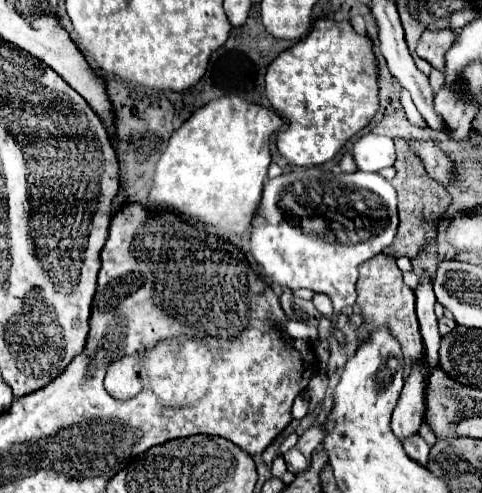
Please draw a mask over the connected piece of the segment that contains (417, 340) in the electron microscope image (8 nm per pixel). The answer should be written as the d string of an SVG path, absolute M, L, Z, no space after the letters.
M377 254L375 258L371 258L359 266L357 306L361 308L361 316L365 318L363 326L359 326L361 338L365 338L377 326L387 326L399 338L407 366L413 366L421 358L423 342L421 342L419 322L417 322L417 314L415 314L415 294L409 286L405 286L403 274L397 268L395 258Z

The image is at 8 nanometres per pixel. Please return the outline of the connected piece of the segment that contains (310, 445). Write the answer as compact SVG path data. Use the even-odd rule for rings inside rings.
M317 424L317 426L313 426L313 428L309 428L301 438L299 438L299 442L295 444L295 448L305 456L305 458L309 458L311 456L311 452L321 444L321 440L325 438L325 428L323 428L323 424Z

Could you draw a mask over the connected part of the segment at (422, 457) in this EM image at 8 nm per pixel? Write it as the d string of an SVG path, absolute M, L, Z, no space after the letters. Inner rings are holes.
M413 434L413 436L409 436L409 438L403 440L403 448L405 448L405 452L407 452L413 460L417 460L419 464L425 464L431 446L429 446L419 434Z

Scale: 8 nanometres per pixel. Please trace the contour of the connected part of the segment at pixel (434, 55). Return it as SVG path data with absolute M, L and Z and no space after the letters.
M427 30L423 32L419 44L417 44L417 56L427 60L433 68L443 70L445 68L445 54L447 48L453 46L457 34L453 30Z

